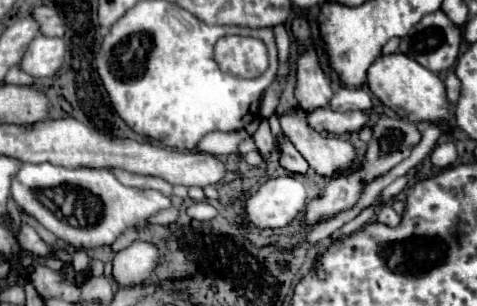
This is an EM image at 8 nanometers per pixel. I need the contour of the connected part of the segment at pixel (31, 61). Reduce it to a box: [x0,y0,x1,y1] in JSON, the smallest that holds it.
[20,34,66,78]

